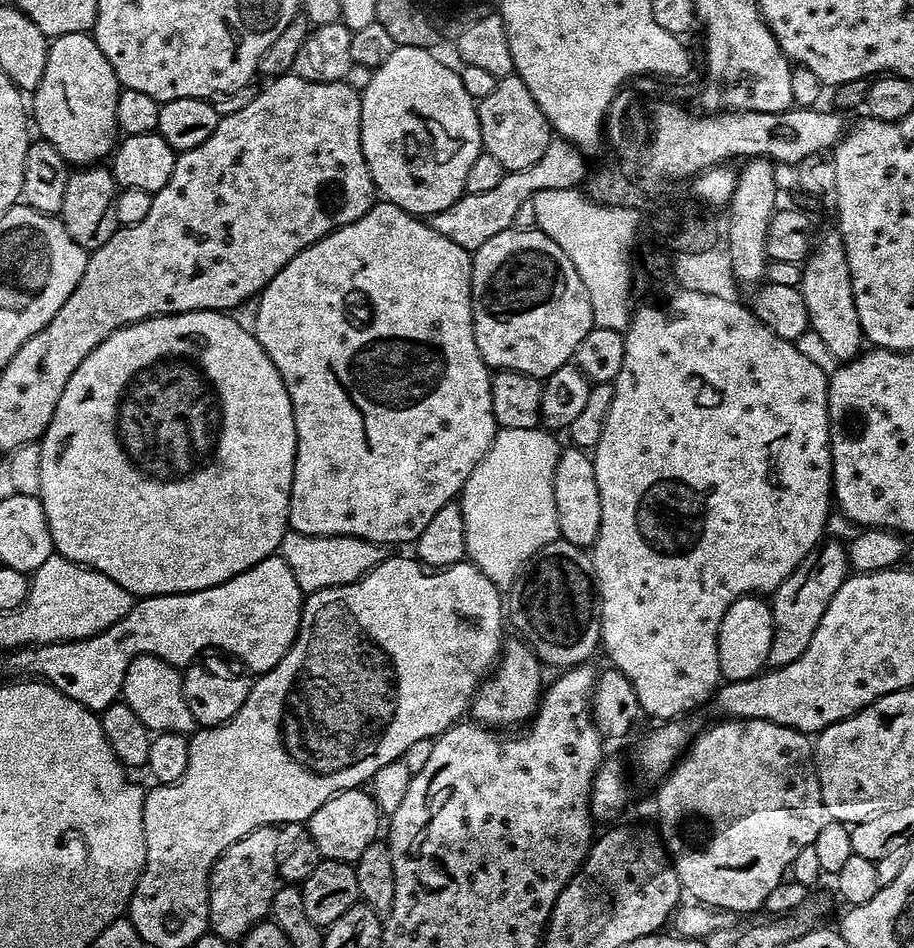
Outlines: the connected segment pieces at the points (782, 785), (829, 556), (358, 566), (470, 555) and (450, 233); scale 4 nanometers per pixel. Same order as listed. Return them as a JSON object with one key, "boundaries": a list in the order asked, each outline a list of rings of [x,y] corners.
{"boundaries":[[[[724,718],[713,728],[708,728],[700,737],[689,743],[686,751],[672,765],[670,771],[659,781],[660,789],[656,792],[656,820],[660,839],[663,840],[665,848],[668,849],[672,864],[680,879],[680,887],[685,893],[688,892],[693,901],[708,904],[712,908],[718,908],[733,914],[739,912],[760,912],[763,909],[766,898],[770,898],[770,890],[774,886],[783,884],[786,873],[791,869],[794,857],[802,846],[814,844],[818,838],[819,831],[826,823],[826,813],[822,794],[820,793],[820,779],[816,773],[816,762],[814,759],[814,744],[805,733],[796,728],[787,728],[781,724],[775,724],[769,720],[738,720],[735,718]]],[[[828,538],[817,544],[813,552],[806,554],[798,567],[771,593],[772,641],[768,654],[771,667],[781,668],[794,662],[803,654],[806,646],[810,646],[810,638],[814,638],[814,630],[818,630],[818,622],[822,622],[822,614],[826,614],[830,598],[834,598],[849,575],[847,547]]],[[[291,530],[285,532],[278,552],[305,593],[360,580],[382,559],[381,545],[371,544],[369,540],[359,540],[356,536],[307,536]]],[[[543,427],[500,428],[480,465],[464,483],[458,503],[465,528],[467,559],[477,564],[504,590],[513,584],[528,559],[558,539],[558,514],[554,506],[554,470],[562,444]]],[[[553,138],[550,146],[546,146],[546,154],[542,154],[534,166],[507,173],[502,182],[498,182],[498,186],[491,190],[482,190],[482,194],[468,192],[458,202],[454,202],[454,206],[434,213],[430,218],[432,229],[465,248],[469,254],[477,252],[482,242],[490,242],[494,234],[502,234],[502,230],[513,227],[515,210],[526,199],[544,190],[579,189],[590,171],[584,156],[585,153],[569,140]]]]}

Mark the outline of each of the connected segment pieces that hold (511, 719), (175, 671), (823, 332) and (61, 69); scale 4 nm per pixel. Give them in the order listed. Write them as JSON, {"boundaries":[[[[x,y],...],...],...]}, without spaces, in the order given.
{"boundaries":[[[[515,639],[503,645],[491,673],[481,680],[476,695],[472,697],[470,716],[473,721],[485,726],[520,723],[523,725],[536,715],[542,695],[542,683],[540,684],[542,664],[523,639]]],[[[135,656],[130,662],[130,666],[124,675],[124,690],[122,693],[123,703],[130,706],[130,710],[134,710],[134,714],[138,714],[138,718],[142,718],[142,722],[148,727],[149,733],[155,734],[157,732],[183,732],[185,734],[191,733],[197,727],[196,719],[190,714],[190,710],[186,706],[186,698],[182,694],[182,682],[184,681],[181,669],[176,668],[173,664],[167,664],[164,660],[159,660],[156,656]]],[[[839,231],[824,232],[821,236],[819,233],[800,270],[798,287],[806,302],[811,331],[816,332],[822,342],[826,342],[826,350],[830,350],[830,354],[837,361],[851,360],[861,351],[862,333],[858,310],[854,306],[850,266],[846,262],[846,250]]],[[[87,32],[57,36],[49,43],[42,80],[30,96],[30,116],[39,135],[72,166],[96,166],[118,140],[118,78]]]]}

